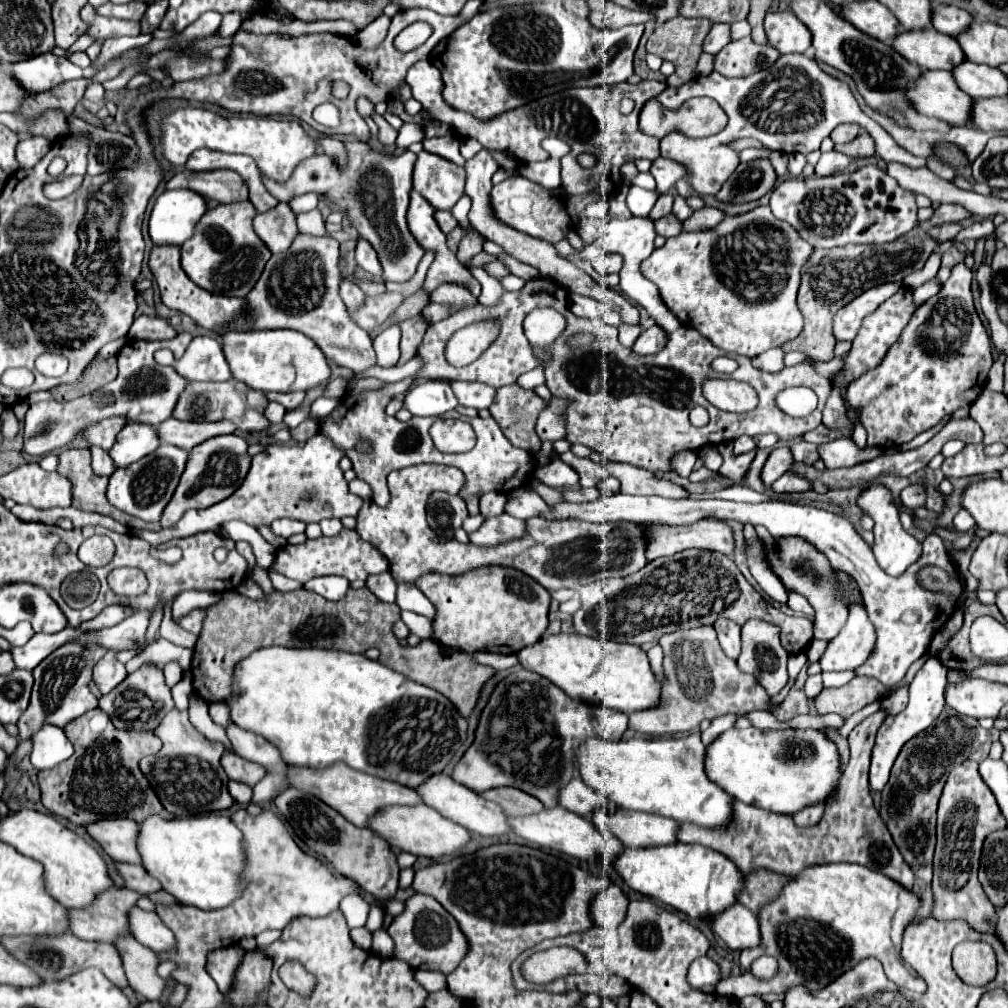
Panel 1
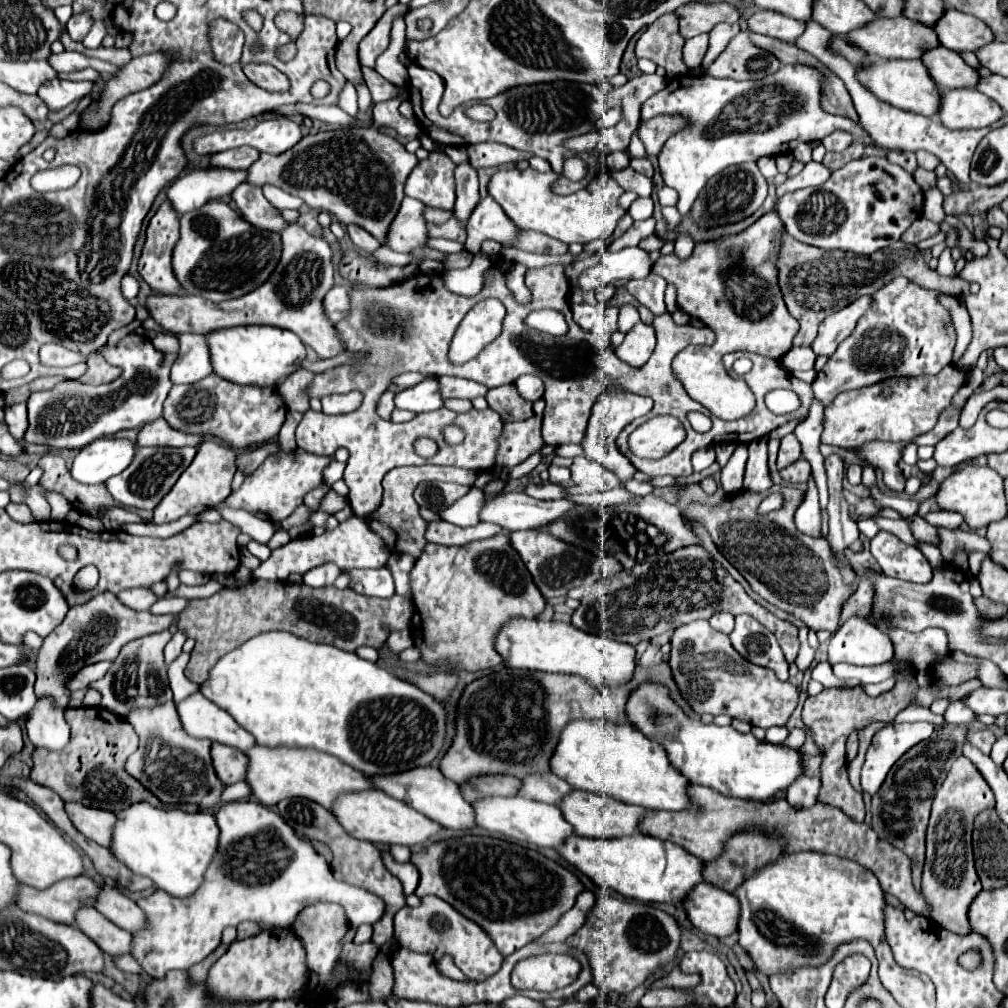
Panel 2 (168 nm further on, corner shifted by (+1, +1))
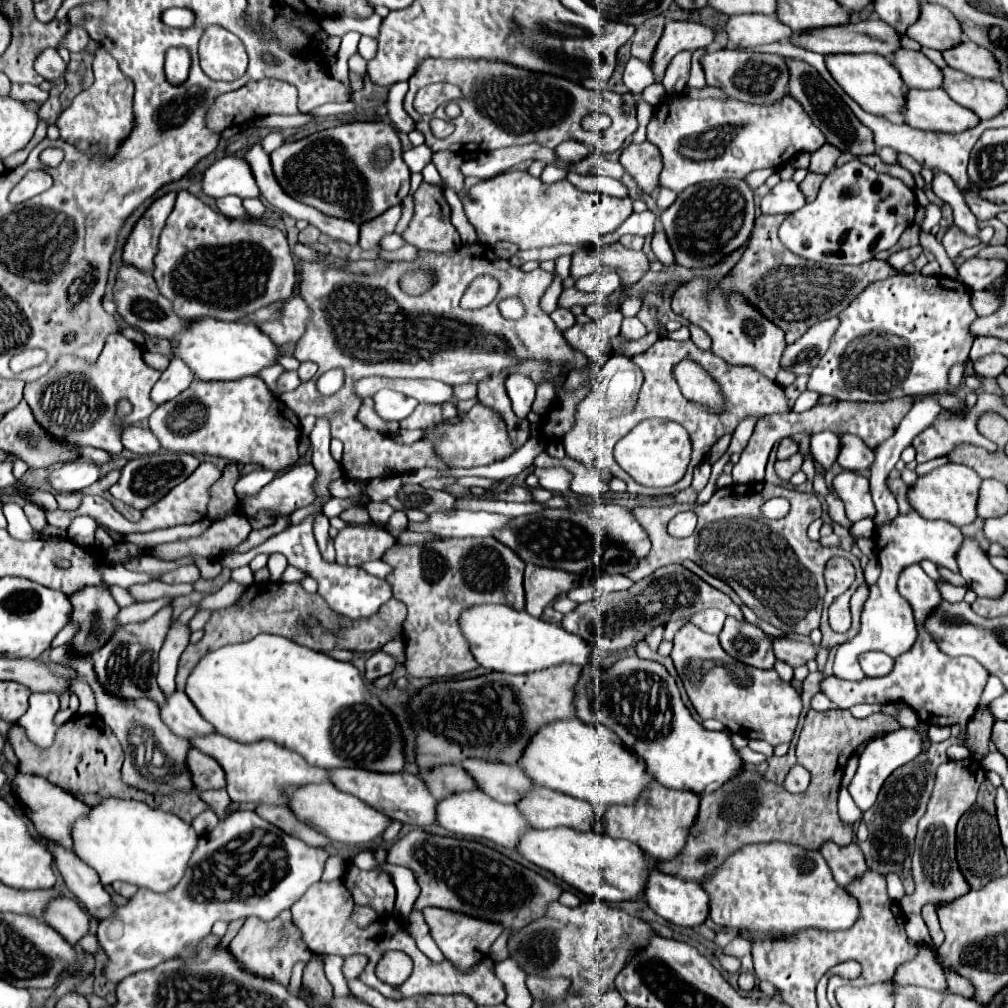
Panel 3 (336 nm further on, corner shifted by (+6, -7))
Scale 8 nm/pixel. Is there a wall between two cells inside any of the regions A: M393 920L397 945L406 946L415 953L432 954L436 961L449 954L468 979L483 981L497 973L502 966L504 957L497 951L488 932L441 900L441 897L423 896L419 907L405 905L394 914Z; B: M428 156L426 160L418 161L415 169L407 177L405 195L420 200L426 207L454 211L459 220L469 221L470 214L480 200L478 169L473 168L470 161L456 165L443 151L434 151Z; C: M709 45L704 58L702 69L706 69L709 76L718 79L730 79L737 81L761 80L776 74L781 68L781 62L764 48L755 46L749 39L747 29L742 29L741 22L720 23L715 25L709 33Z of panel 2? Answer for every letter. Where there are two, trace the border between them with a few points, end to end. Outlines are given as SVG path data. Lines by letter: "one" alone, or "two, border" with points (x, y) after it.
A: one
B: two, border (456, 165), (453, 171), (455, 186), (454, 210)
C: two, border (741, 28), (723, 49), (706, 69)

